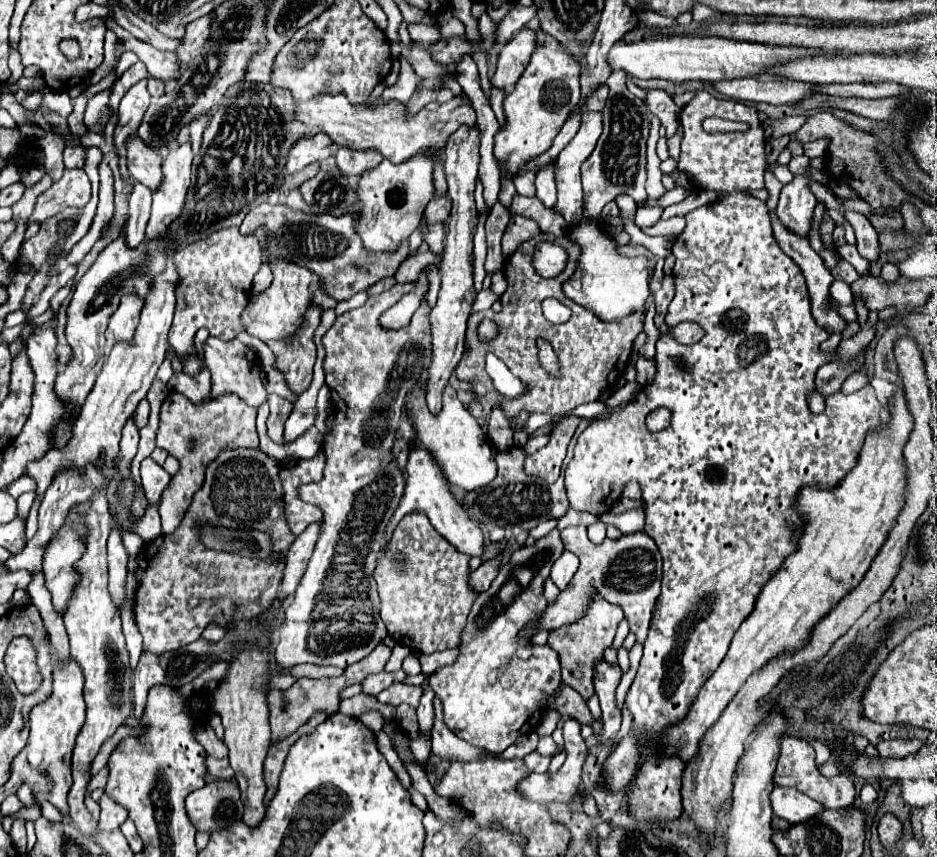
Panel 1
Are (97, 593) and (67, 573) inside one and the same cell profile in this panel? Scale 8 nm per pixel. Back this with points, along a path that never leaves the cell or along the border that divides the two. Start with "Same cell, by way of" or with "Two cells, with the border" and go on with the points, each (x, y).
Two cells, with the border (68, 607), (82, 578), (79, 570), (77, 570), (76, 563), (81, 561), (85, 552)

